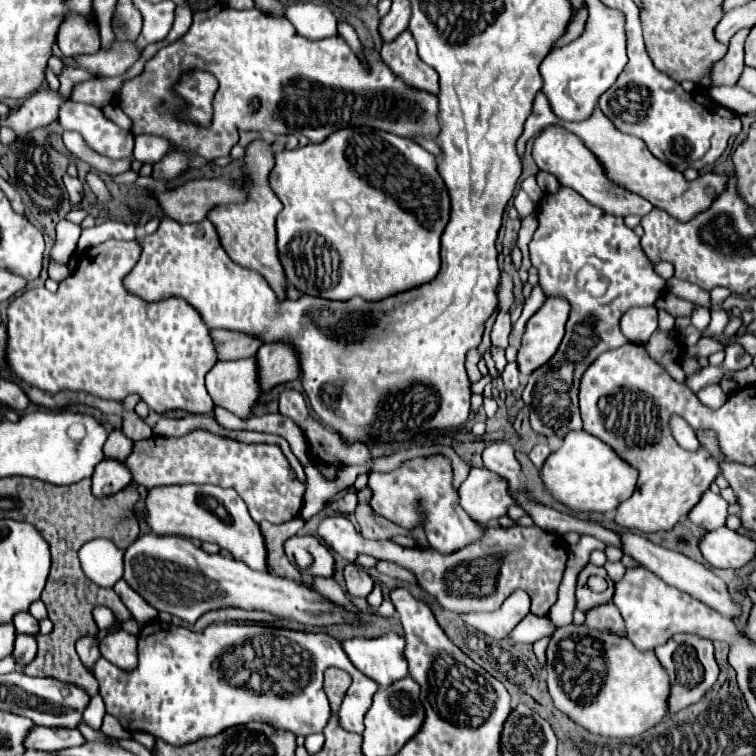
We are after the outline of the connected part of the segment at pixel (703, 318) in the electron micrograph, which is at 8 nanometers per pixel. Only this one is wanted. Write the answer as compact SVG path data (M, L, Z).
M696 307L694 313L692 313L692 325L698 331L704 331L708 323L710 323L710 311L706 307Z

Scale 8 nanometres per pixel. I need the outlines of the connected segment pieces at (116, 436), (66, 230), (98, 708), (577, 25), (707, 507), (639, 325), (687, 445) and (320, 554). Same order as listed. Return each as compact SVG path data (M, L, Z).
M110 431L106 443L104 443L104 459L114 459L114 461L124 461L128 453L132 451L132 441L124 437L122 431Z
M62 219L56 227L56 241L50 249L50 261L58 263L58 265L66 265L70 255L76 251L80 231L82 231L80 225L74 225L74 223Z
M98 693L98 695L94 695L90 699L90 703L88 703L86 711L84 711L84 723L88 727L92 727L92 729L100 729L104 713L106 713L105 704L102 701L102 697L100 697L100 693Z
M583 7L582 9L580 9L580 11L578 11L576 17L573 19L574 21L569 24L569 26L567 27L568 29L562 36L562 38L560 38L553 45L553 48L564 46L573 41L574 39L576 39L577 37L579 37L584 30L587 18L588 18L587 7Z
M706 491L702 495L702 499L698 501L698 505L688 513L688 519L694 525L704 527L706 531L724 527L726 519L728 519L728 503L724 501L722 495Z
M656 305L632 307L620 319L620 329L624 337L632 343L646 341L658 329L658 309Z
M673 415L672 419L670 419L670 429L680 447L684 447L684 449L688 449L688 451L700 449L700 443L698 443L695 431L684 419L677 415Z
M306 535L306 537L292 537L286 541L284 549L288 553L288 559L294 563L294 547L306 547L312 555L314 555L314 563L310 569L306 569L304 573L310 577L332 577L334 575L334 557L330 553L330 549L316 537L312 535Z

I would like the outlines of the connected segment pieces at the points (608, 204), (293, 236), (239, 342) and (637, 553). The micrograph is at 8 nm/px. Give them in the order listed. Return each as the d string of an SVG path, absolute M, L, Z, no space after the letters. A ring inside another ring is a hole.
M546 127L534 141L532 157L534 157L536 165L542 171L552 173L560 181L560 185L578 191L586 201L590 201L596 207L602 207L610 215L616 215L616 217L628 217L628 215L644 217L652 209L650 201L646 201L644 197L640 197L640 195L636 195L636 193L632 193L624 187L620 187L618 183L614 183L606 175L604 165L598 161L598 157L594 157L590 153L590 149L574 133L570 133L562 127Z
M372 127L336 131L322 143L276 153L270 187L284 205L276 219L278 259L284 267L286 281L298 291L330 301L348 301L352 297L382 301L436 277L440 269L440 235L448 223L450 201L446 185L436 173L436 157L412 139ZM326 243L340 253L340 281L334 287L322 285L322 281L328 279L318 273L322 267L324 273L330 269L324 265Z
M212 329L210 337L214 341L218 361L236 361L254 357L258 347L262 345L258 339L244 333L228 333L224 329Z
M622 533L622 543L624 543L622 551L624 551L626 555L634 557L636 561L640 561L646 569L650 569L652 573L656 573L656 575L658 575L660 579L664 579L668 585L678 587L680 591L690 593L692 597L704 601L706 605L712 605L712 607L714 607L718 613L722 613L724 617L734 617L734 615L740 613L740 609L734 605L734 601L732 601L732 597L730 597L730 593L728 593L726 583L724 583L720 577L716 577L712 571L708 571L704 565L700 565L700 563L688 559L688 557L682 555L682 553L676 553L676 551L664 549L664 547L660 547L660 545L654 545L654 543L650 543L648 539L644 539L644 537L640 537L640 535L634 535L634 533Z

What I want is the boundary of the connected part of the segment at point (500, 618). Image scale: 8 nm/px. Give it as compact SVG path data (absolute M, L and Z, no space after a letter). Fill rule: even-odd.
M516 590L504 601L504 605L498 611L492 613L468 613L462 615L466 625L472 625L474 629L480 629L482 633L504 639L516 623L520 623L530 613L530 597L523 590Z

